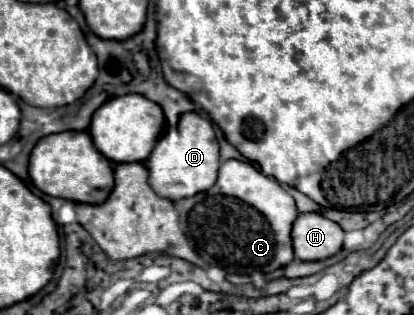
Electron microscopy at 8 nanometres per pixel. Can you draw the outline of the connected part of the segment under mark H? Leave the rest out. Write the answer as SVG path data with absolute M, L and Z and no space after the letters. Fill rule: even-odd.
M301 213L293 223L293 249L301 261L329 259L343 247L345 231L321 213Z

